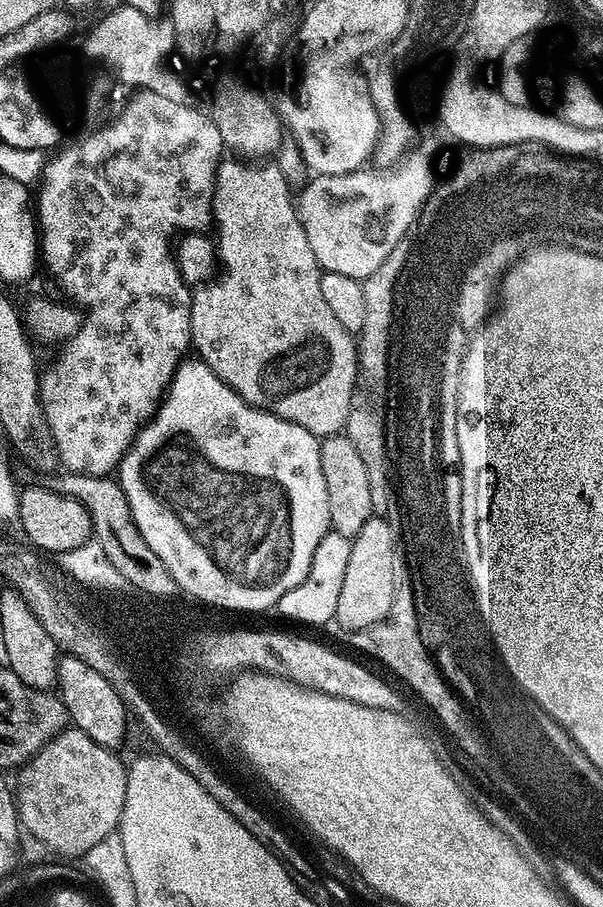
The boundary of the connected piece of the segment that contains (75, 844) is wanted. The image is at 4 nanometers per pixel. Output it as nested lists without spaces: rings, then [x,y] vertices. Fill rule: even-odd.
[[[69,726],[52,739],[34,758],[30,758],[15,773],[14,799],[16,815],[20,827],[36,840],[41,840],[48,848],[57,852],[57,857],[83,857],[92,846],[101,842],[108,835],[115,833],[120,826],[120,815],[126,802],[126,782],[128,770],[125,761],[120,761],[111,748],[98,746],[94,738],[87,736],[75,726]]]

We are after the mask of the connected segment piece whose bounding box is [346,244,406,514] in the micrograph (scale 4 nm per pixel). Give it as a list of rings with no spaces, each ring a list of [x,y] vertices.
[[[399,244],[386,254],[386,262],[374,270],[362,282],[366,298],[366,318],[358,333],[358,351],[356,354],[356,390],[353,392],[352,405],[348,415],[346,434],[350,442],[362,457],[366,465],[366,474],[370,474],[370,502],[373,513],[384,514],[388,510],[391,498],[390,457],[388,455],[388,381],[390,379],[390,349],[394,339],[388,330],[389,304],[391,303],[392,282],[396,279],[397,269],[404,260],[406,246]]]

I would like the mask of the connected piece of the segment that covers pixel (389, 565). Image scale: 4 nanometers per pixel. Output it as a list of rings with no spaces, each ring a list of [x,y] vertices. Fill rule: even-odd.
[[[382,516],[368,519],[362,530],[353,537],[350,559],[342,580],[341,593],[338,594],[338,610],[335,623],[347,633],[358,632],[387,619],[392,611],[393,595],[393,557],[397,540],[393,536],[389,521]]]

